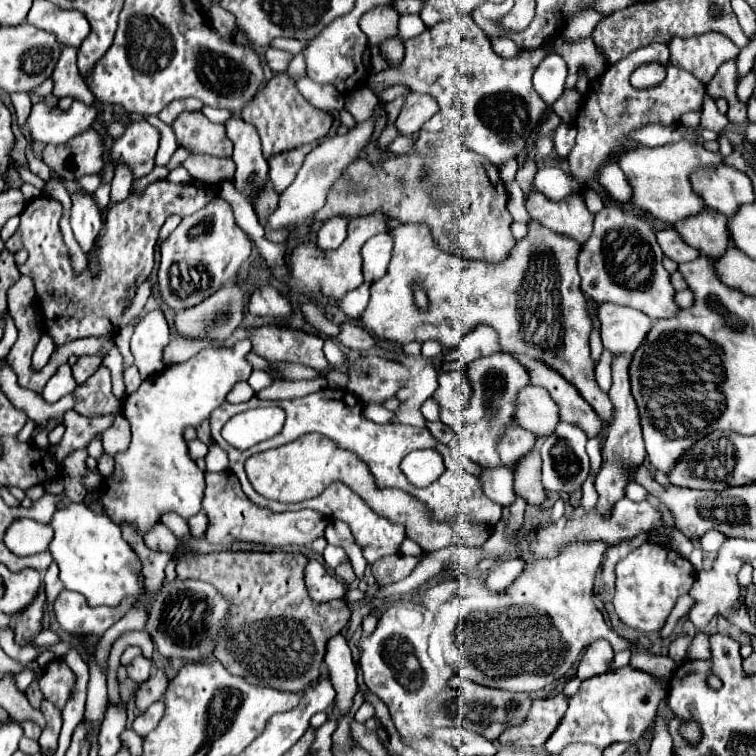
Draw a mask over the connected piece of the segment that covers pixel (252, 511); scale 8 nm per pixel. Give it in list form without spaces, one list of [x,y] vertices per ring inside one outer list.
[[[229,470],[205,472],[205,482],[207,482],[207,488],[203,496],[203,508],[211,520],[211,526],[205,532],[205,538],[213,544],[245,540],[245,542],[259,542],[259,544],[273,544],[273,546],[287,546],[287,544],[303,546],[303,544],[311,544],[319,536],[324,536],[325,528],[330,522],[315,510],[286,511],[277,514],[267,508],[255,506],[243,494],[239,480]]]

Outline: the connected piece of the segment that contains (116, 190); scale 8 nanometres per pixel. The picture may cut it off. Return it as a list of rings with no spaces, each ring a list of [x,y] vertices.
[[[117,166],[115,178],[113,178],[113,182],[111,182],[111,200],[109,200],[107,208],[103,208],[103,222],[105,222],[107,212],[109,212],[109,208],[113,206],[113,202],[119,202],[119,200],[123,200],[123,198],[129,196],[131,184],[133,184],[131,172],[129,172],[125,166]]]

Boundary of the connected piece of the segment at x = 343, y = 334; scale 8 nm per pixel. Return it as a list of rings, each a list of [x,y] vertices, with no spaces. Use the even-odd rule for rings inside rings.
[[[339,324],[339,336],[337,336],[337,340],[343,344],[343,346],[347,346],[347,348],[351,348],[351,350],[359,350],[359,352],[365,352],[365,350],[369,350],[373,344],[375,344],[375,338],[365,330],[365,328],[361,328],[361,326],[357,326],[357,324]]]

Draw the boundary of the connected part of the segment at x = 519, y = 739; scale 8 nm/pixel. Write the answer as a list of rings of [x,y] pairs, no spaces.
[[[559,692],[551,698],[541,698],[533,700],[531,714],[525,718],[523,724],[507,728],[499,736],[501,746],[531,746],[531,748],[541,748],[547,738],[555,732],[559,726],[565,710],[567,710],[569,698]]]

